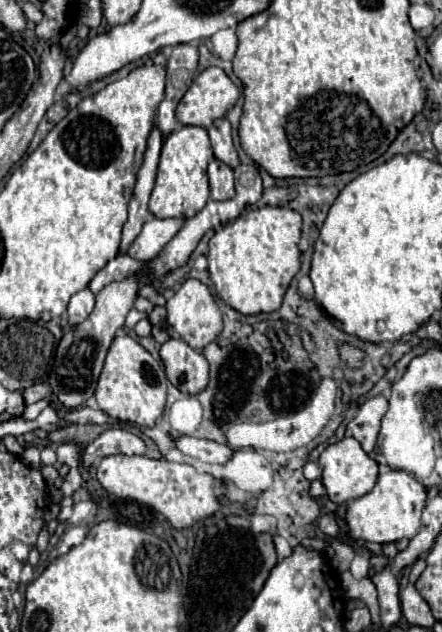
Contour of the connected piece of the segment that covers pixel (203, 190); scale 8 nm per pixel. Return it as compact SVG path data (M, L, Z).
M182 126L180 130L172 132L162 144L158 176L156 176L156 184L148 204L150 212L156 218L182 218L182 220L188 220L196 212L200 212L210 196L206 166L212 158L214 154L210 148L208 132L204 128Z

